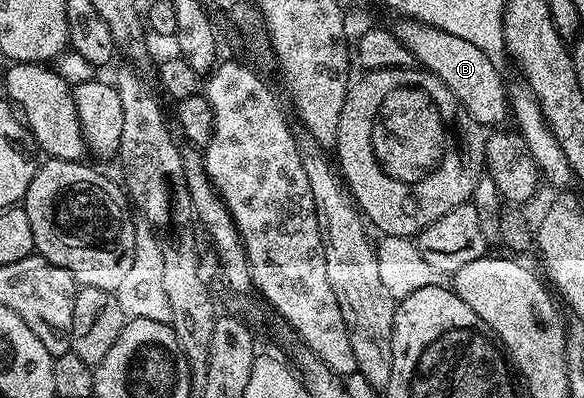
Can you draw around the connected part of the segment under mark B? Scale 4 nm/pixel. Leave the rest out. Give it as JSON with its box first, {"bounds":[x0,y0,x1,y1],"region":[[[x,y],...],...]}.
{"bounds":[396,18,511,125],"region":[[[402,18],[399,21],[396,35],[409,50],[411,57],[425,71],[433,72],[436,78],[440,78],[440,82],[444,82],[452,94],[456,94],[464,110],[468,110],[477,124],[505,125],[502,123],[511,115],[508,88],[505,83],[502,85],[502,76],[489,51],[480,50],[477,46],[472,46],[472,42],[464,42],[464,38],[456,38],[454,34],[448,34],[439,28],[421,24],[419,20]]]}

